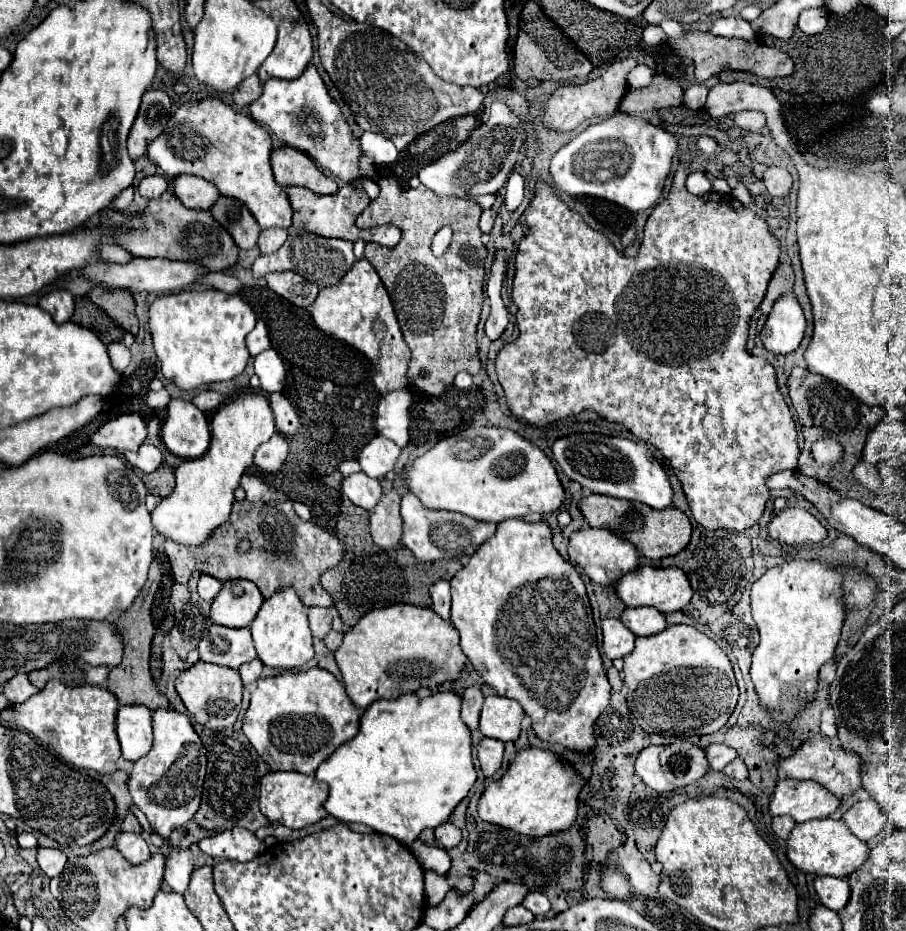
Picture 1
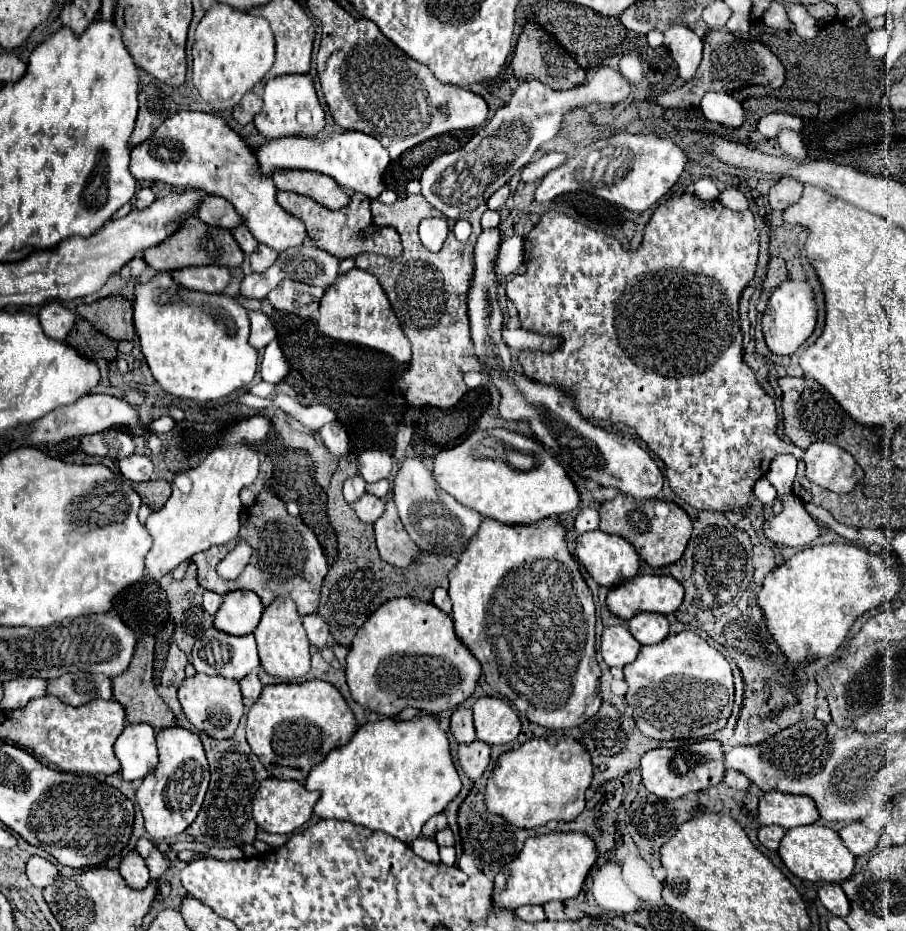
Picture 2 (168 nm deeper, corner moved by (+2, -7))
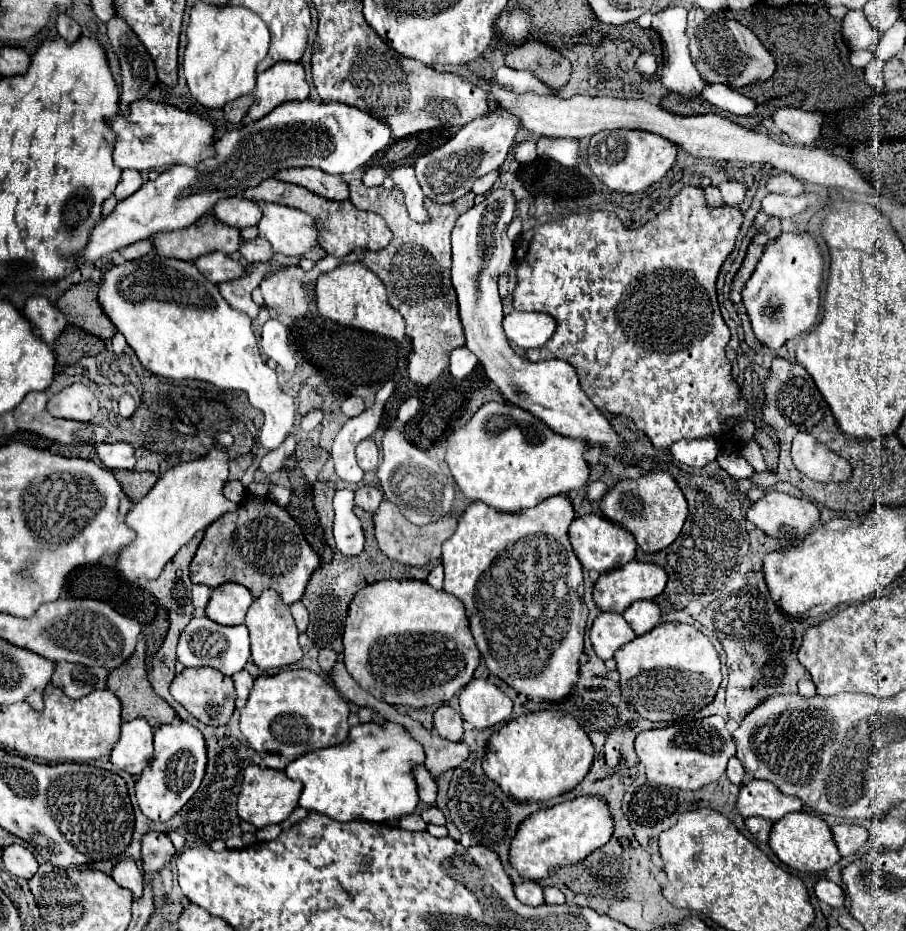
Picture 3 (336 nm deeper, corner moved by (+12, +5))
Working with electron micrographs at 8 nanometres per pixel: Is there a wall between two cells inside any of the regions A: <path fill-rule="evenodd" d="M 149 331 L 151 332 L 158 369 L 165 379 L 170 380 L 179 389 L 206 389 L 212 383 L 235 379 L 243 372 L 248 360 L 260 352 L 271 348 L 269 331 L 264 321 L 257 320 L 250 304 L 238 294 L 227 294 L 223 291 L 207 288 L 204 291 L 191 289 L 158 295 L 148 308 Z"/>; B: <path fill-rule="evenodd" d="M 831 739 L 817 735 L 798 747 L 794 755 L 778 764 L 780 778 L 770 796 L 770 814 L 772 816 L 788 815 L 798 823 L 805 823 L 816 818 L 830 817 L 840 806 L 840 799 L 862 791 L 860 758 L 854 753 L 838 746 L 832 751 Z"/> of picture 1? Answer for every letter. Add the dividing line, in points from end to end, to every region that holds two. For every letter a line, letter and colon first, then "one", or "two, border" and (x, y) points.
A: two, border (257, 320), (244, 340), (250, 356)
B: two, border (780, 777), (789, 776), (815, 780), (839, 799)

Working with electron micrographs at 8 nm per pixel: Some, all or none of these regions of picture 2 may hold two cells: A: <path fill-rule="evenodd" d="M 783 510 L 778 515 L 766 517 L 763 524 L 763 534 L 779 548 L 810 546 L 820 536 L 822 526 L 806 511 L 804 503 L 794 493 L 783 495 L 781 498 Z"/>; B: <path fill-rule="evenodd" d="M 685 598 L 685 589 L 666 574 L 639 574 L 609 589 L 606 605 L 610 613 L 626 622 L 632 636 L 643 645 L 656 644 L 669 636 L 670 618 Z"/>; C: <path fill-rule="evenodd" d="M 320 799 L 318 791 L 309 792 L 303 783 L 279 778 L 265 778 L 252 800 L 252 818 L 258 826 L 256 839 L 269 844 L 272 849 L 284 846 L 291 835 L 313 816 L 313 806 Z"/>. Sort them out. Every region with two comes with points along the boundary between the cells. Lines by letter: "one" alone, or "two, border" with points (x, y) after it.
A: one
B: two, border (669, 616), (658, 612), (641, 611), (625, 621)
C: two, border (258, 829), (261, 828), (271, 833), (290, 835)

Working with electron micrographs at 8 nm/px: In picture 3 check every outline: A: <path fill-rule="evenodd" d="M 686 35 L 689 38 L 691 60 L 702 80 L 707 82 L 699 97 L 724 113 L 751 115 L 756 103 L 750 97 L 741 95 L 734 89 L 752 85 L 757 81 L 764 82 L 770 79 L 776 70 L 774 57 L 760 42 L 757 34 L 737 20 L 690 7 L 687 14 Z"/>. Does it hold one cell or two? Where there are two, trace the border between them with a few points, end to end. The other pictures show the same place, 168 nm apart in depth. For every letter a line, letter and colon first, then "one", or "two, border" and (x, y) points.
A: two, border (707, 83), (724, 83), (733, 89)

